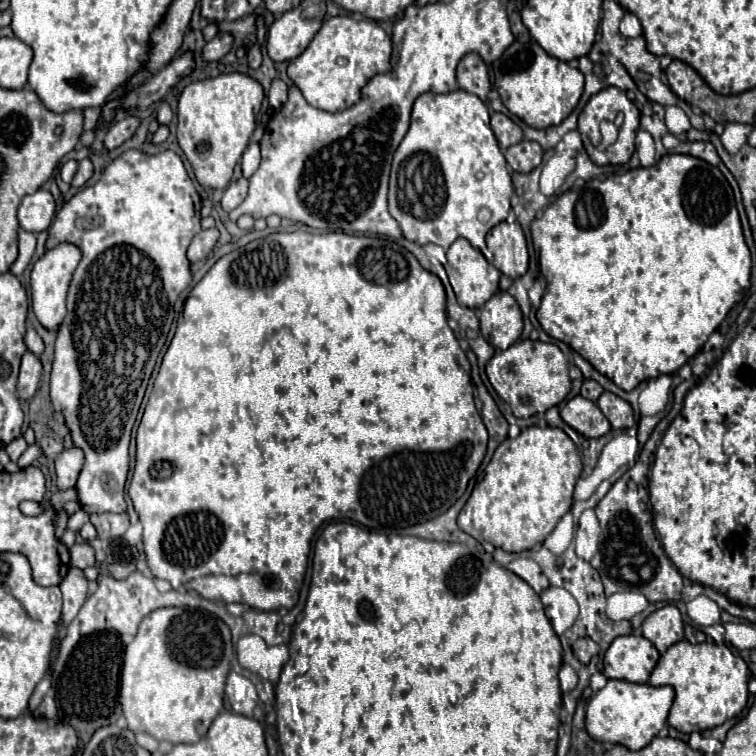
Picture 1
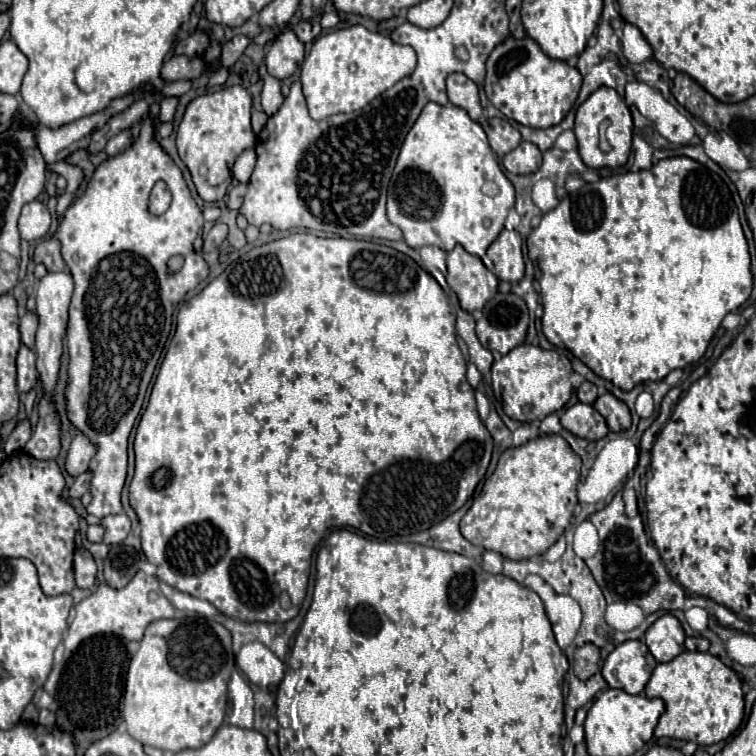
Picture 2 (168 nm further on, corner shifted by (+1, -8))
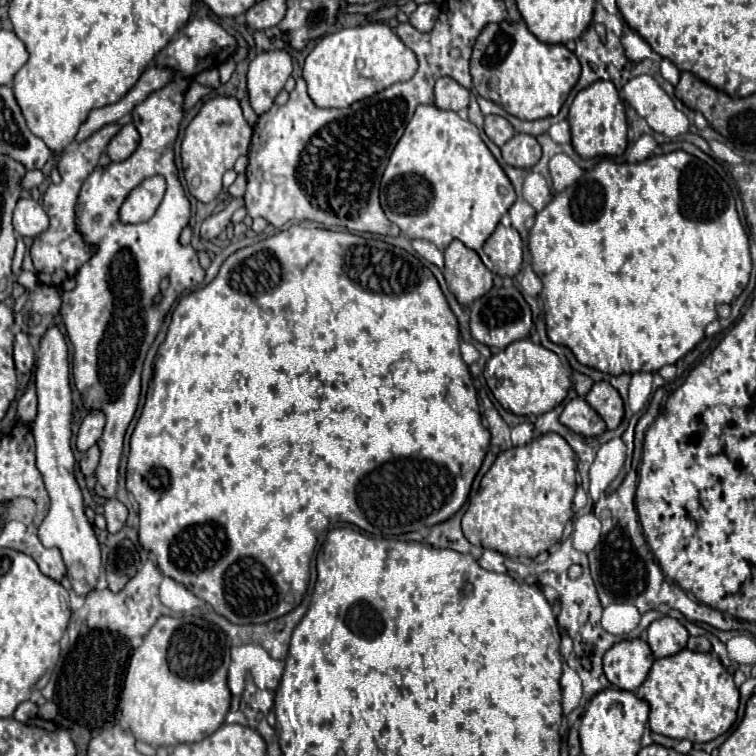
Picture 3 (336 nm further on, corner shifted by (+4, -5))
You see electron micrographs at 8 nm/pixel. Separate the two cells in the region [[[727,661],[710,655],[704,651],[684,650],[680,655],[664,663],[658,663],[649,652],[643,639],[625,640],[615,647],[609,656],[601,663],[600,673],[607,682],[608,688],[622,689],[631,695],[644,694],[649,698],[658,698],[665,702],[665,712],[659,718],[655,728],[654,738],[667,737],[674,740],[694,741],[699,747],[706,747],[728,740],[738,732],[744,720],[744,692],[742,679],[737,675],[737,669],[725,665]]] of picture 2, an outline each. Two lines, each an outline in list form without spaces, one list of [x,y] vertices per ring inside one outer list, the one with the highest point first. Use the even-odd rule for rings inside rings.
[[[643,639],[625,640],[601,663],[600,673],[608,688],[622,689],[631,695],[644,694],[655,666],[655,657]]]
[[[684,650],[664,663],[658,663],[649,678],[644,695],[665,702],[665,712],[659,718],[654,738],[694,741],[706,747],[728,740],[738,732],[744,720],[744,692],[737,669],[725,665],[727,661],[704,651]]]

